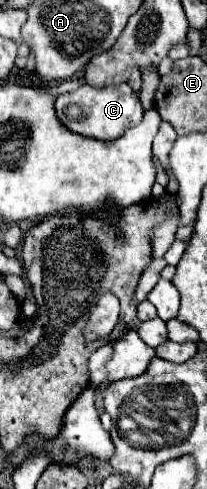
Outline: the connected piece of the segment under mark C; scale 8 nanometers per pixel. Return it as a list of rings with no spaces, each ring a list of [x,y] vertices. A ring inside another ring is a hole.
[[[85,84],[77,88],[75,92],[61,94],[55,100],[55,112],[67,130],[79,136],[89,136],[89,138],[103,140],[103,142],[117,140],[119,136],[123,136],[127,128],[139,124],[143,116],[139,96],[135,90],[131,90],[129,84],[117,84],[117,86],[105,86],[105,88],[93,88]]]

